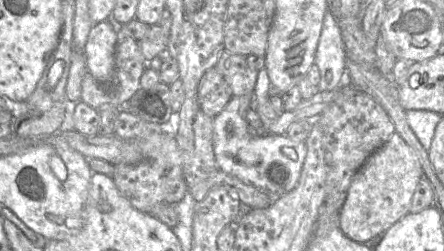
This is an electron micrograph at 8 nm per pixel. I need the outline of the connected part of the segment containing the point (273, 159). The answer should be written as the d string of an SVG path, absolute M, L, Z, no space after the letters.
M252 94L232 96L225 108L213 119L213 151L217 168L243 182L280 196L291 191L300 176L306 155L303 141L295 141L285 134L259 134L246 122L247 110L255 110Z

